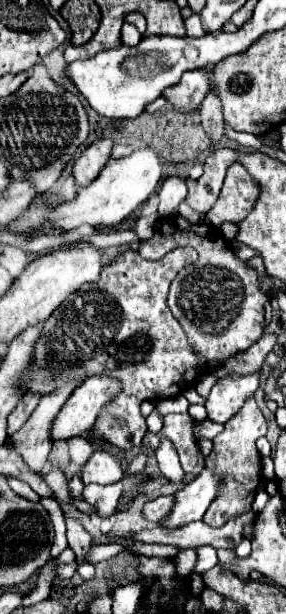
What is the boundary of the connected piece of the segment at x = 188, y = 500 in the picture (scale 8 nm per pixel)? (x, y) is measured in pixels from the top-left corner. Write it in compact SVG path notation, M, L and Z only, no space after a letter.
M203 470L193 482L185 484L179 492L173 494L175 504L173 504L171 512L167 514L167 518L161 522L161 528L175 530L189 522L201 520L205 510L209 508L211 500L215 498L219 484L221 484L219 476Z

